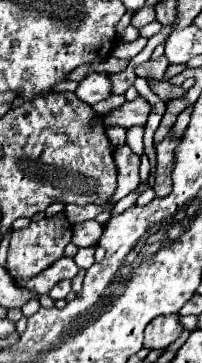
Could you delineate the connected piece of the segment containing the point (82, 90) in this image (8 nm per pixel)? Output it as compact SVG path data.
M90 73L88 77L84 77L76 89L76 95L94 105L102 99L108 99L112 95L112 81L108 73Z

